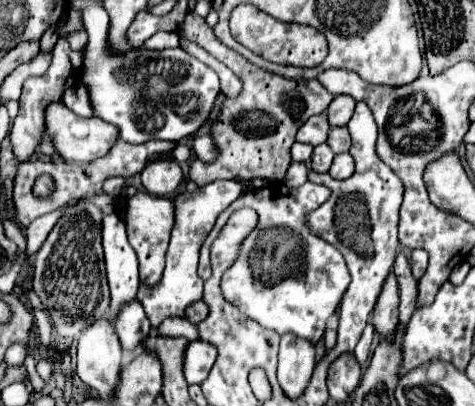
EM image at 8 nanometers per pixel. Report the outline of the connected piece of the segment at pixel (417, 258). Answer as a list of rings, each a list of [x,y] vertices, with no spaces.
[[[414,249],[410,255],[410,267],[412,267],[414,279],[422,277],[422,273],[426,271],[426,265],[428,265],[428,253],[424,253],[422,249]]]

